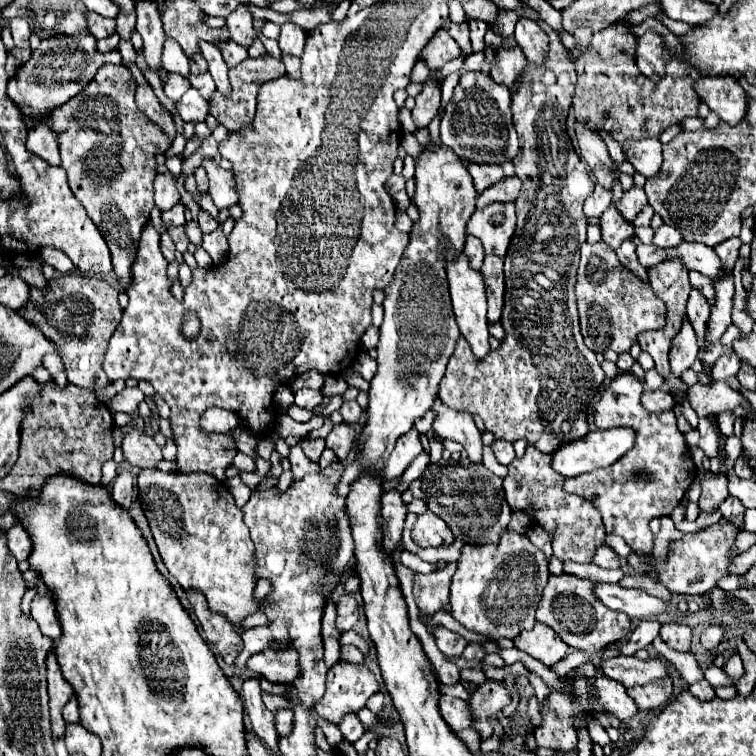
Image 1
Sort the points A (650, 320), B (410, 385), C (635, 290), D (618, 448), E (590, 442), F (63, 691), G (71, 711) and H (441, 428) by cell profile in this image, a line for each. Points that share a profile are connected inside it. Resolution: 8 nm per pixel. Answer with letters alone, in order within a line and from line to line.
A C
B
D E
F
G
H

